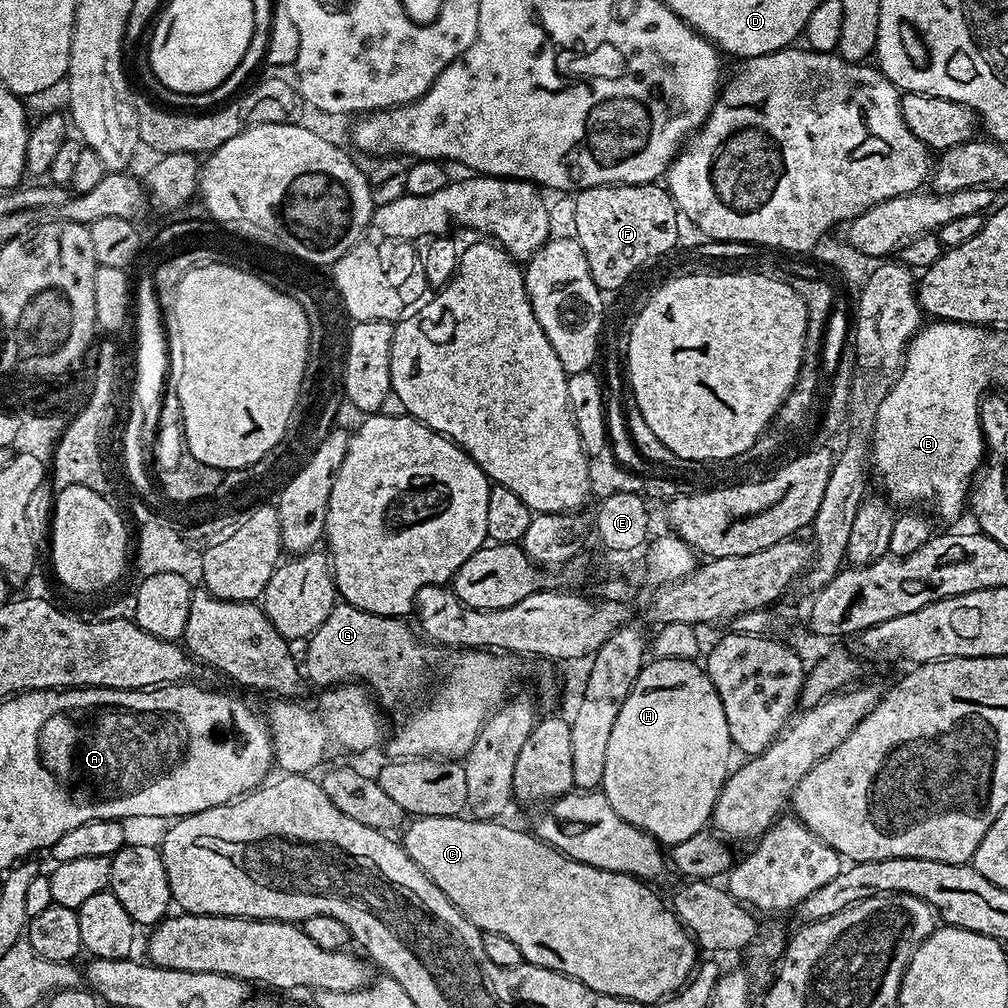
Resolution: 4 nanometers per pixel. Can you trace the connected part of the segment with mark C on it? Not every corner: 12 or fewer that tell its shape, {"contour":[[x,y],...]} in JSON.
{"contour":[[418,816],[406,854],[527,963],[641,1006],[698,945],[645,881]]}

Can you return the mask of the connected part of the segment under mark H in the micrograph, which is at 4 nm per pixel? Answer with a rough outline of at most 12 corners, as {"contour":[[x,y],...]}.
{"contour":[[652,658],[602,791],[671,846],[728,780],[726,710],[695,659]]}

